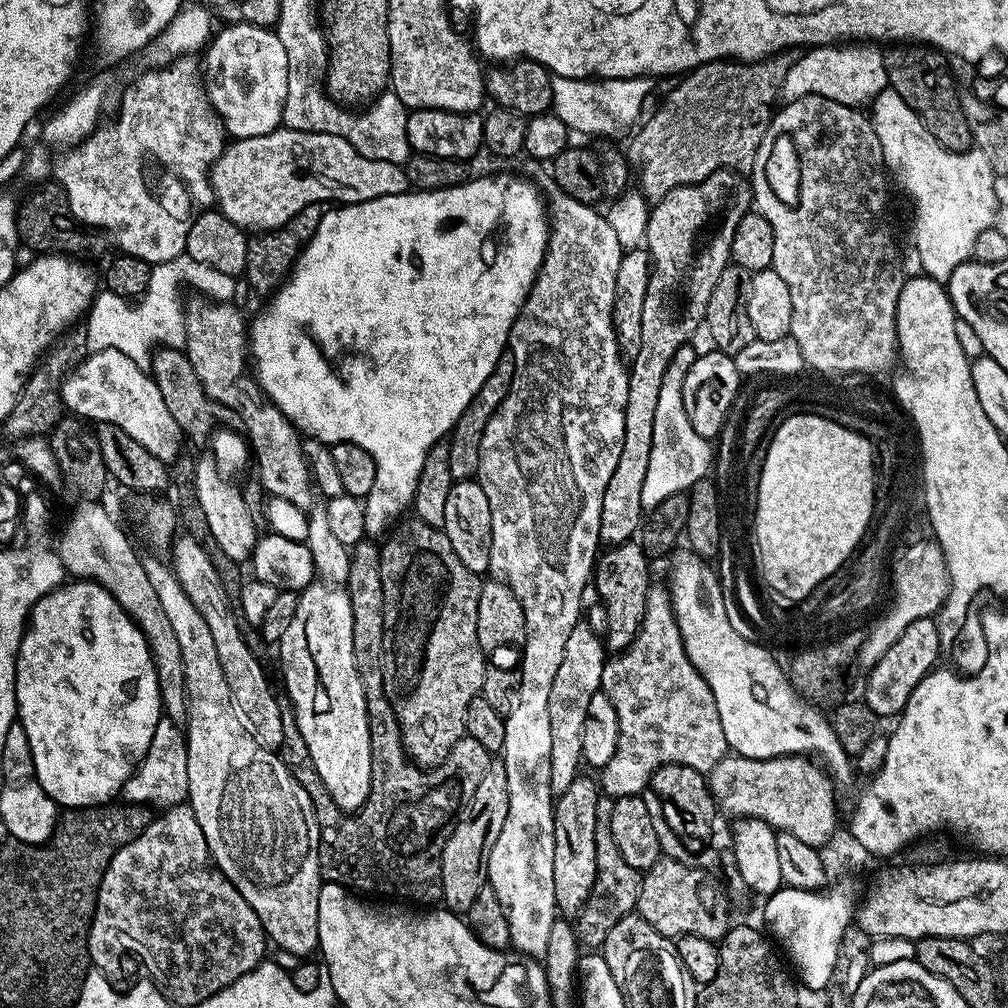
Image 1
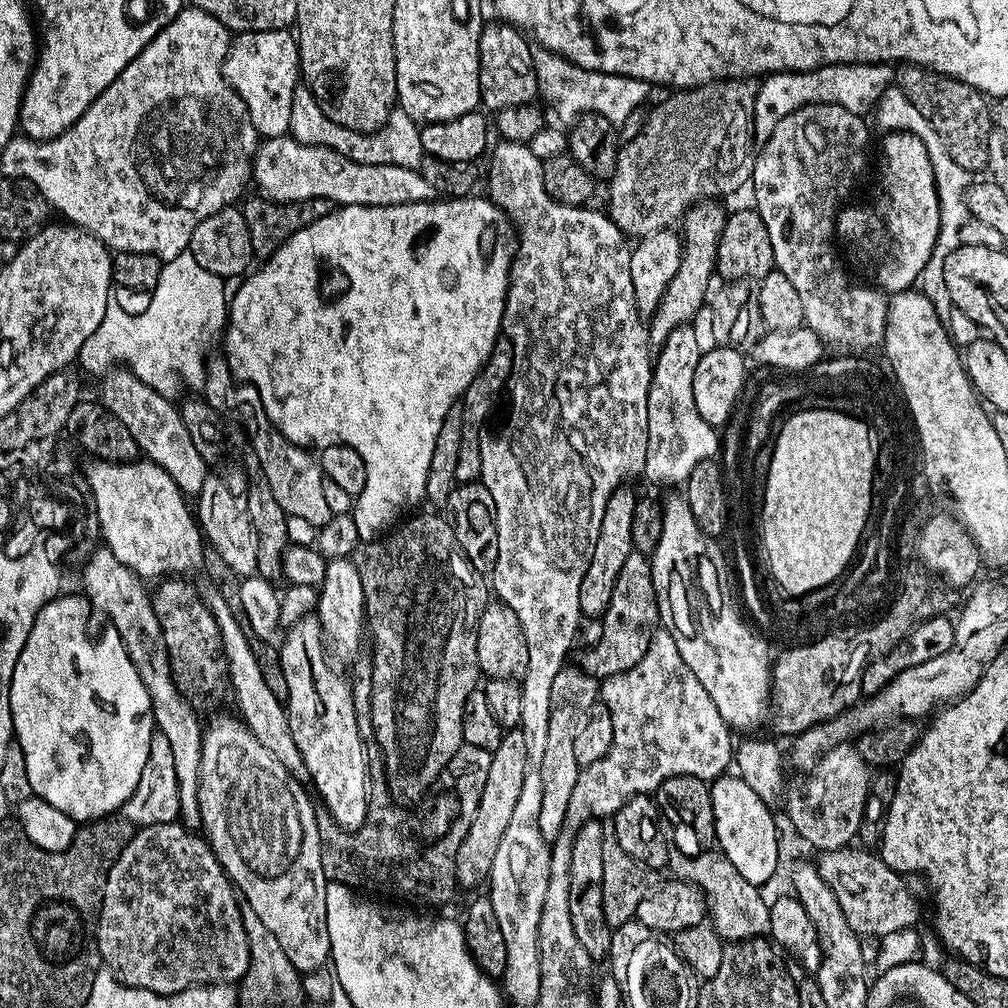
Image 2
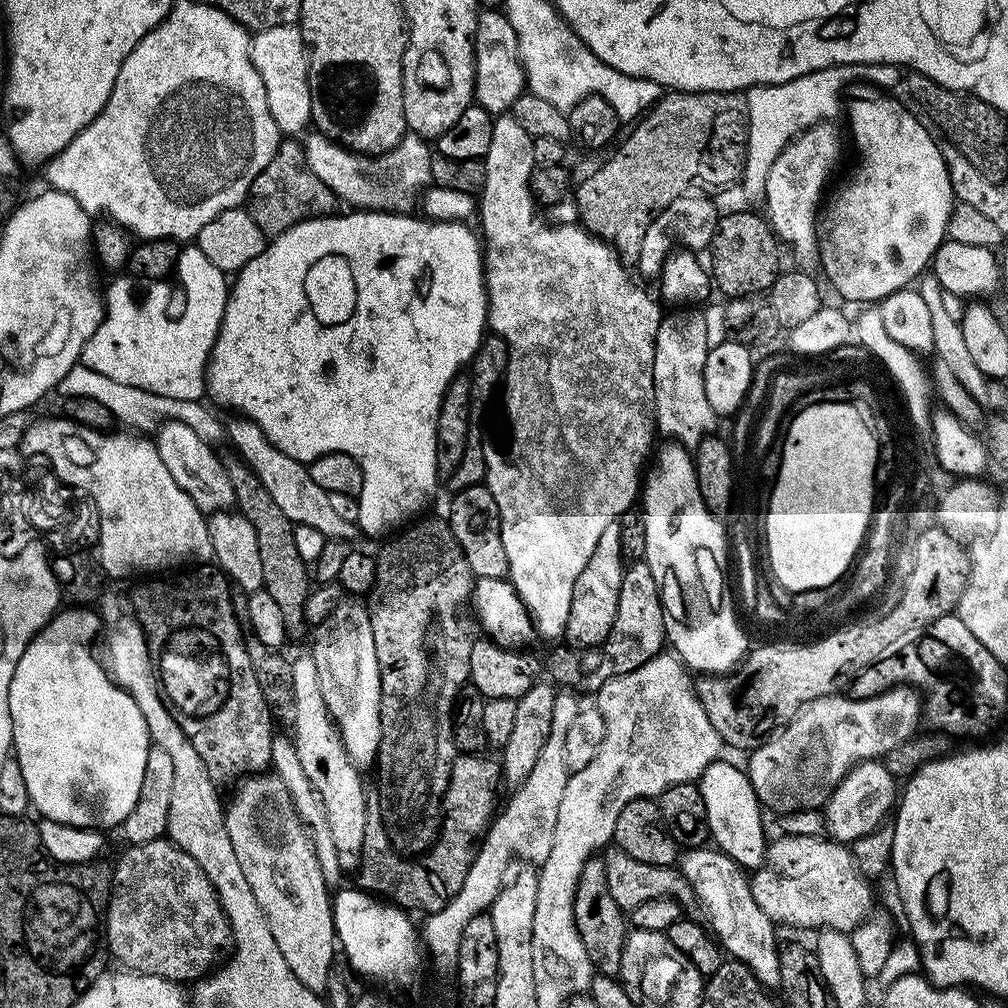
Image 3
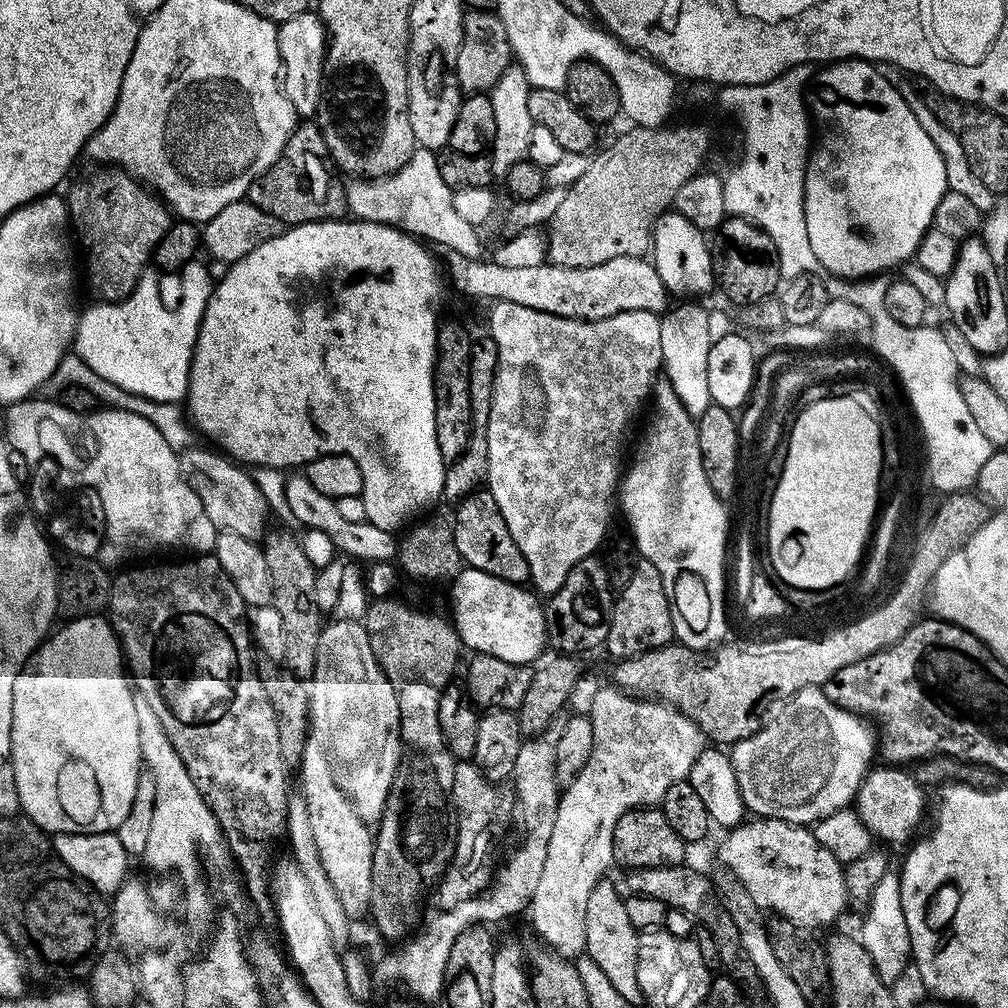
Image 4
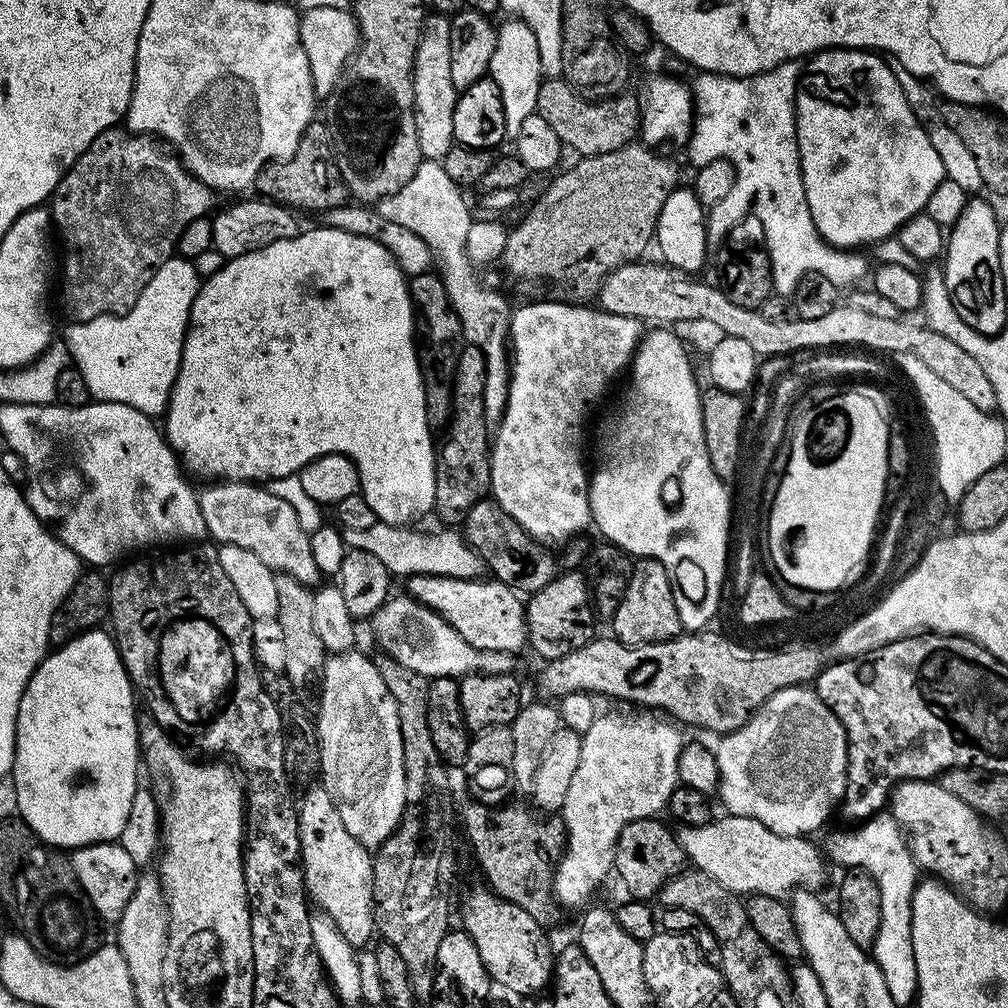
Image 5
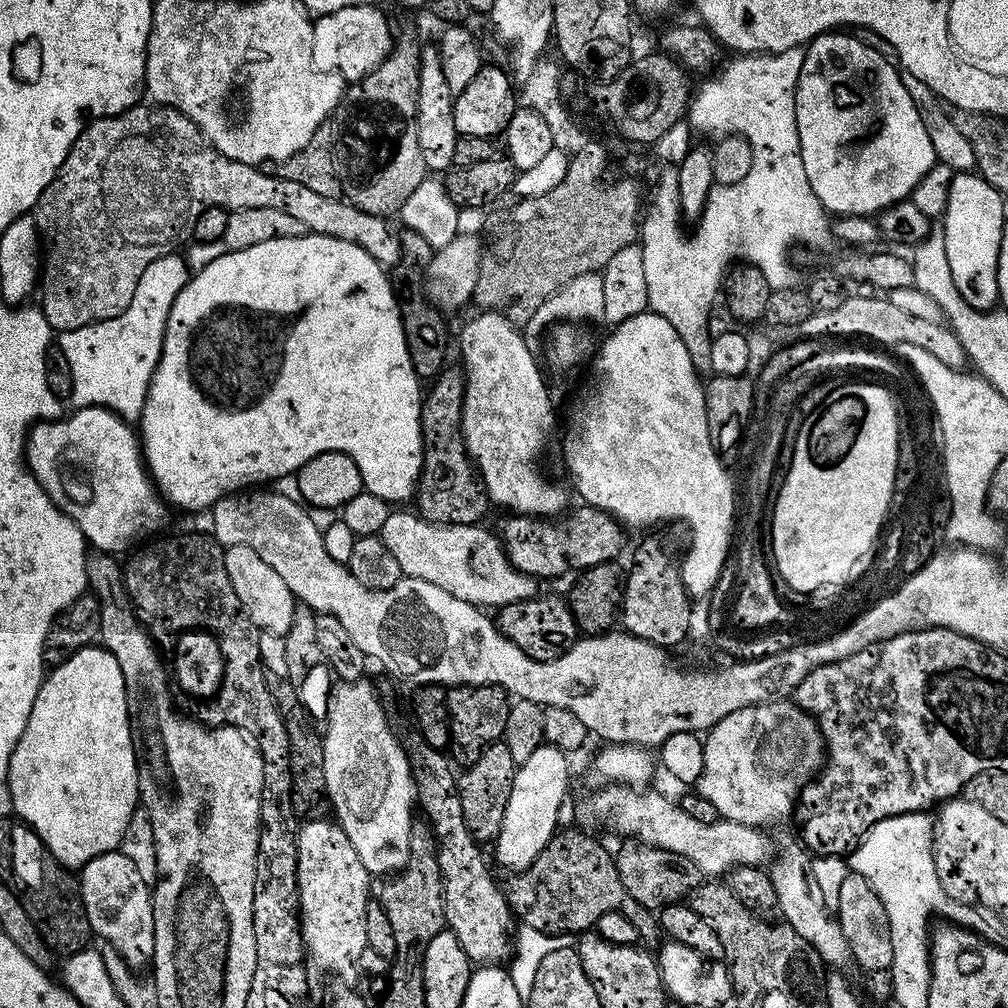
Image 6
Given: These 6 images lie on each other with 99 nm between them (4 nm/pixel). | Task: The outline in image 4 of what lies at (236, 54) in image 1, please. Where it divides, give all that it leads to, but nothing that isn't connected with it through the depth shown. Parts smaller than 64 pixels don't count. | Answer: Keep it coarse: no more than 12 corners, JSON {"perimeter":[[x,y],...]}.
{"perimeter":[[315,11],[278,28],[282,87],[297,117],[315,117],[326,29]]}

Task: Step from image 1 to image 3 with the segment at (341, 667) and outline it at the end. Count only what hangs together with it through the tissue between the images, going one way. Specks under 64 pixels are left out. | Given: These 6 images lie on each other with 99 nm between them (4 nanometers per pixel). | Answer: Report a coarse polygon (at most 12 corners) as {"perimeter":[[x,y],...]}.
{"perimeter":[[311,654],[292,660],[298,759],[355,869],[370,803],[322,698]]}

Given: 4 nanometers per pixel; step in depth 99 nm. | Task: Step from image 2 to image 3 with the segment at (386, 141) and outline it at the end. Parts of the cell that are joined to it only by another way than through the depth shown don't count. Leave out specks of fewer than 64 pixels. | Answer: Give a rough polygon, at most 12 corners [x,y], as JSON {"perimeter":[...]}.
{"perimeter":[[315,130],[308,169],[356,210],[404,212],[434,152],[405,134],[377,157]]}

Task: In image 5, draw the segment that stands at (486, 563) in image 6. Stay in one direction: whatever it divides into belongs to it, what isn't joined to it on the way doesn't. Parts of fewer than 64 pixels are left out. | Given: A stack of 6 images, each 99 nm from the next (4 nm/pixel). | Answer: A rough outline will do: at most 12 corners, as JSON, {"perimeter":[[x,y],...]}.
{"perimeter":[[378,522],[343,529],[394,578],[477,579],[484,559],[459,531]]}

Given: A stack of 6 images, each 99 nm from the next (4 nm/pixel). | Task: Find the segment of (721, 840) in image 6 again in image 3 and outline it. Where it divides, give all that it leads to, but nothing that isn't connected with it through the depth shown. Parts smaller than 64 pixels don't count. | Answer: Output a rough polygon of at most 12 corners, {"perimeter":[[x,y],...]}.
{"perimeter":[[781,835],[751,873],[777,925],[852,933],[873,915],[851,847]]}

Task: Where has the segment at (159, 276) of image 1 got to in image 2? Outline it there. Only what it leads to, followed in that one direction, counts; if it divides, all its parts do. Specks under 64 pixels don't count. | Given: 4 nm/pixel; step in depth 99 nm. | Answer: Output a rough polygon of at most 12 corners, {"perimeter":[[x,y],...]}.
{"perimeter":[[191,252],[131,316],[116,298],[79,367],[171,401],[203,389],[230,300]]}

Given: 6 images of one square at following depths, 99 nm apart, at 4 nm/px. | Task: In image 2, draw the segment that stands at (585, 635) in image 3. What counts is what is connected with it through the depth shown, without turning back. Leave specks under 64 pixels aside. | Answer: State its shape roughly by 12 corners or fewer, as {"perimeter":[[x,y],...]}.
{"perimeter":[[621,486],[578,594],[581,617],[603,617],[634,550],[637,493]]}

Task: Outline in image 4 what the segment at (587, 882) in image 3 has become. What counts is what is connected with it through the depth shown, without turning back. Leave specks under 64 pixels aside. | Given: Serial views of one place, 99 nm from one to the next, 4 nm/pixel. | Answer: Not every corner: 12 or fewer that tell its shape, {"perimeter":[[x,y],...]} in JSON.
{"perimeter":[[608,878],[586,902],[586,955],[626,1002],[638,986],[640,932]]}

